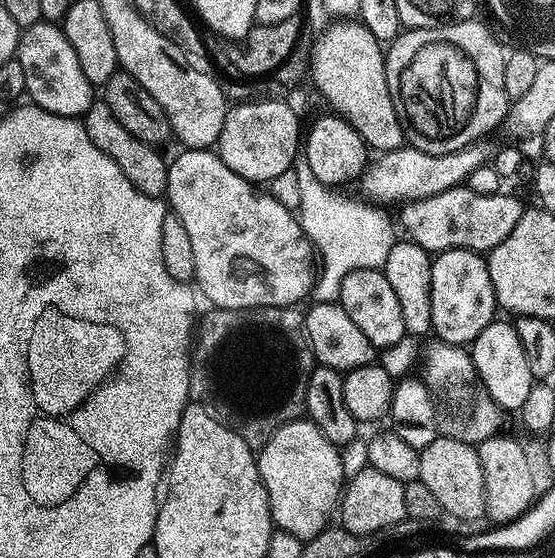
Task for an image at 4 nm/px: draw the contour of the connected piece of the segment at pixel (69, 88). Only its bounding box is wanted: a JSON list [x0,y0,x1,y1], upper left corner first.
[17,20,93,118]

